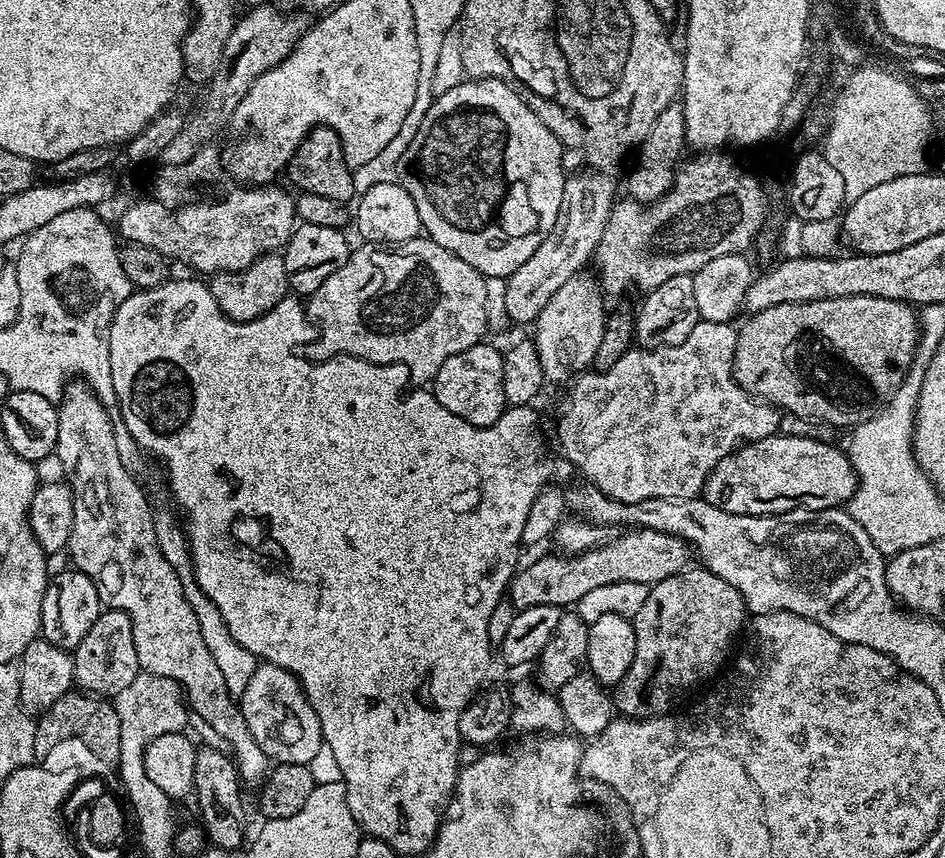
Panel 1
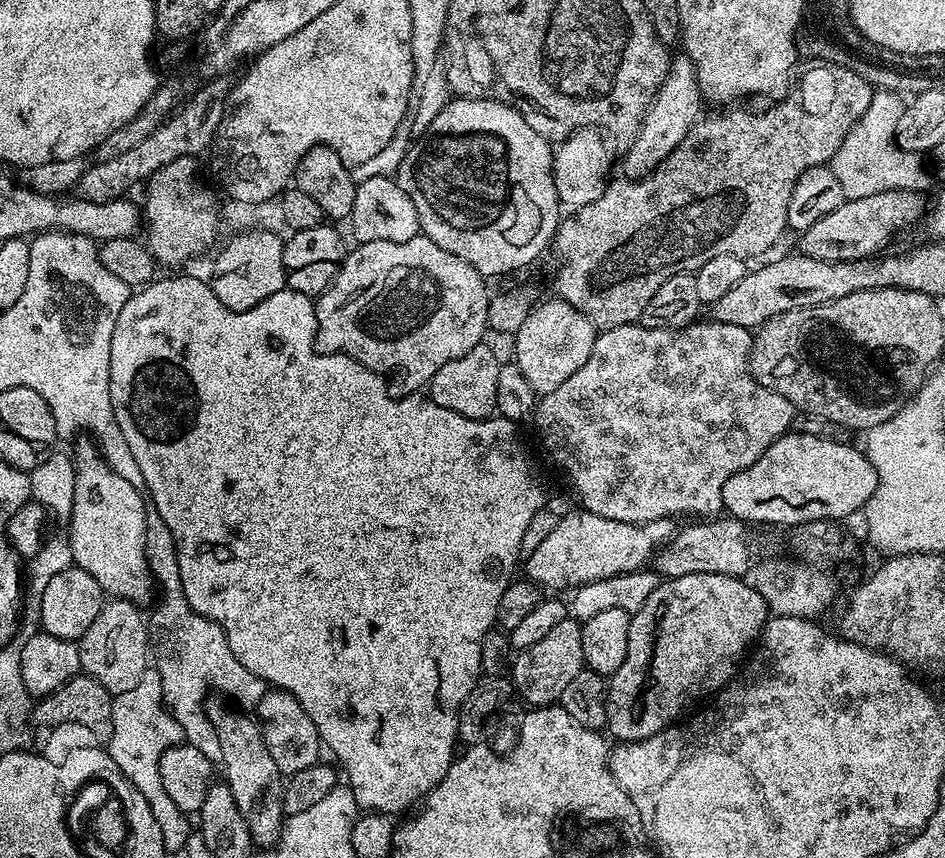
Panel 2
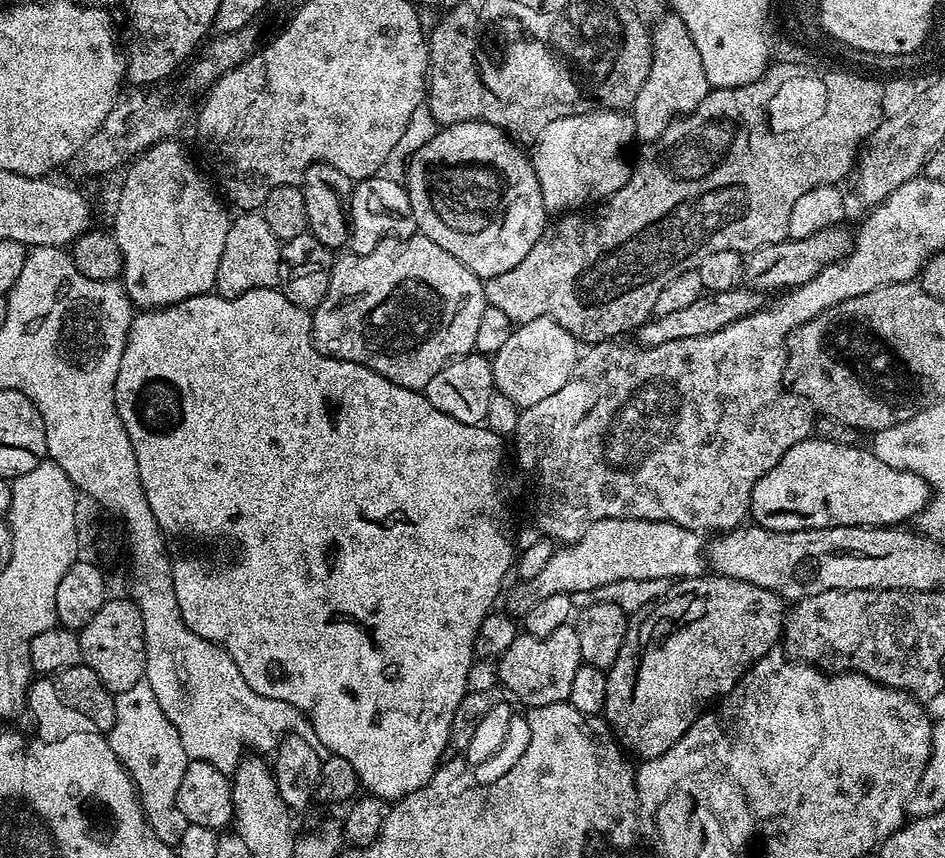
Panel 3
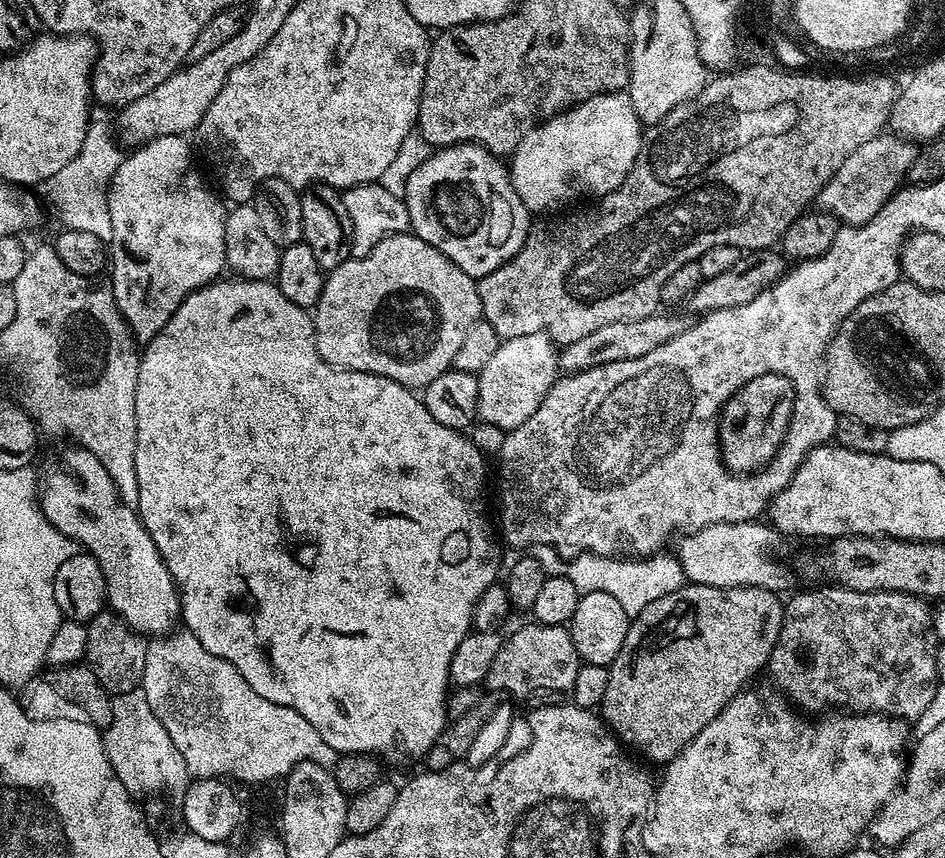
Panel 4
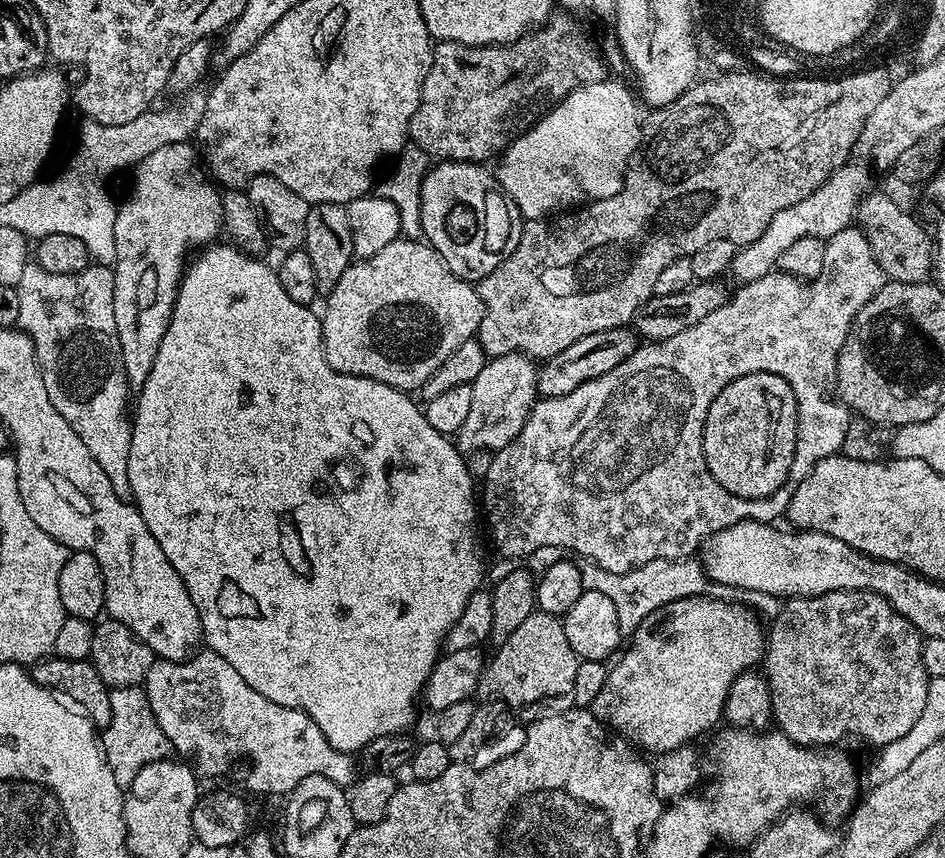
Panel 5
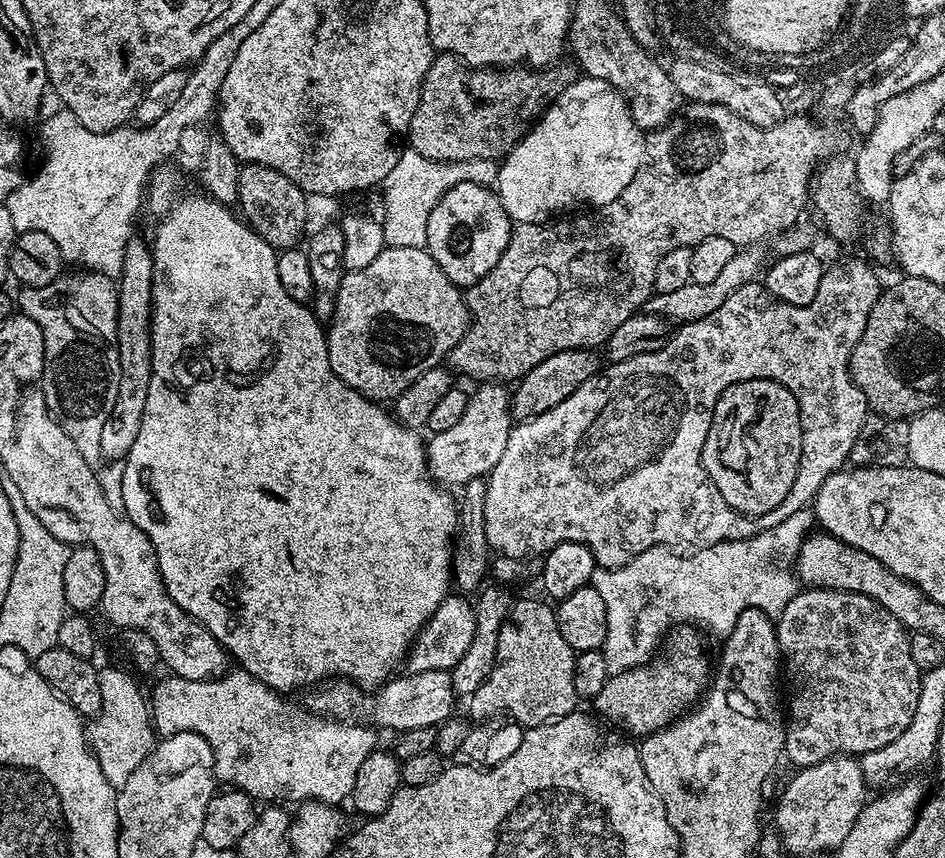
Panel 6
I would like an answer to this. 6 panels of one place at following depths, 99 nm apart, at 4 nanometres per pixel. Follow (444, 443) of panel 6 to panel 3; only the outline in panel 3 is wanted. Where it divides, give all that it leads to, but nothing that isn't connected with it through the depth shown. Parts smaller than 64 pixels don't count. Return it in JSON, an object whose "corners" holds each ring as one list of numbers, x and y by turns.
{"corners":[[548,316,513,327,502,350,491,357,496,392,520,410,534,406,534,402,542,402,542,398,550,398,550,394,566,386,578,359,576,347,576,337]]}

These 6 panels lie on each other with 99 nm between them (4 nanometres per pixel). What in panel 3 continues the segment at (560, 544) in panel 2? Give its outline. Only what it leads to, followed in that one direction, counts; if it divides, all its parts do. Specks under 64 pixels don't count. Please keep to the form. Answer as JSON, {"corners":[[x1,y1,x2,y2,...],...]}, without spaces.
{"corners":[[606,518,591,524,573,544,557,547,546,568,534,578,520,580,507,589,503,611,523,618,542,598,550,594,590,594,598,586,623,580,666,580,702,576,706,572,706,540,701,533,669,520,623,520]]}

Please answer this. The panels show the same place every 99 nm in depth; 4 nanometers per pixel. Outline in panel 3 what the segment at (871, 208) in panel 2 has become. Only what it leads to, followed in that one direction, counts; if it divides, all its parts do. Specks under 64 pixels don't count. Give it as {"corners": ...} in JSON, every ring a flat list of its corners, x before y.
{"corners":[[844,226,827,228,818,234,810,234,810,238,786,239,747,253,744,256,740,284,756,292,768,294,774,288,790,290,810,282,810,278,817,276,823,268,830,266,835,260,844,259,851,252,854,236,846,229]]}

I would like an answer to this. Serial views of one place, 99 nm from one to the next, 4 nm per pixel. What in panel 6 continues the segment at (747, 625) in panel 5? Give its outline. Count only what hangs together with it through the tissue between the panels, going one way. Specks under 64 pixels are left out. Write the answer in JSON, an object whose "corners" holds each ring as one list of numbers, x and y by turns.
{"corners":[[692,626,671,629,663,637,658,654,644,667,609,675,606,686,602,686,594,701,594,707,601,712,599,715,613,729,632,738,649,736,679,720,703,697,710,683,710,660,708,664,704,657,703,638]]}

